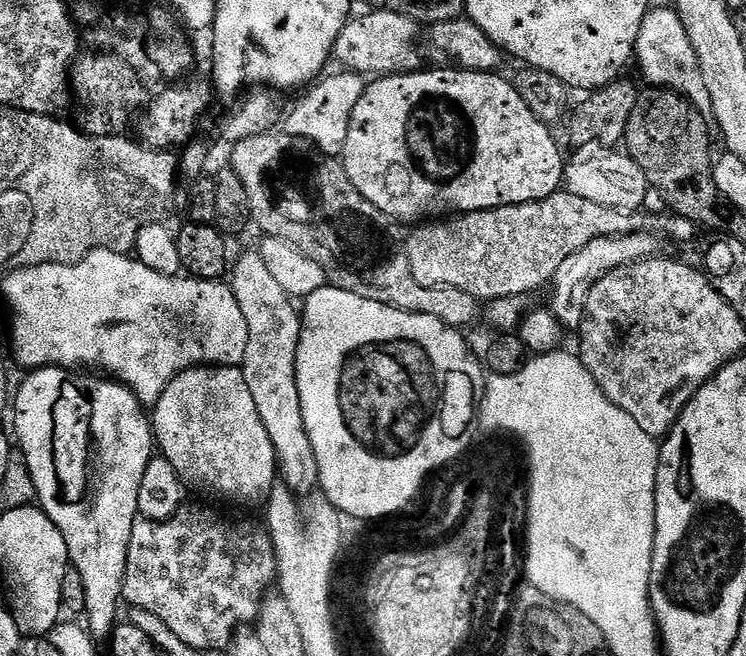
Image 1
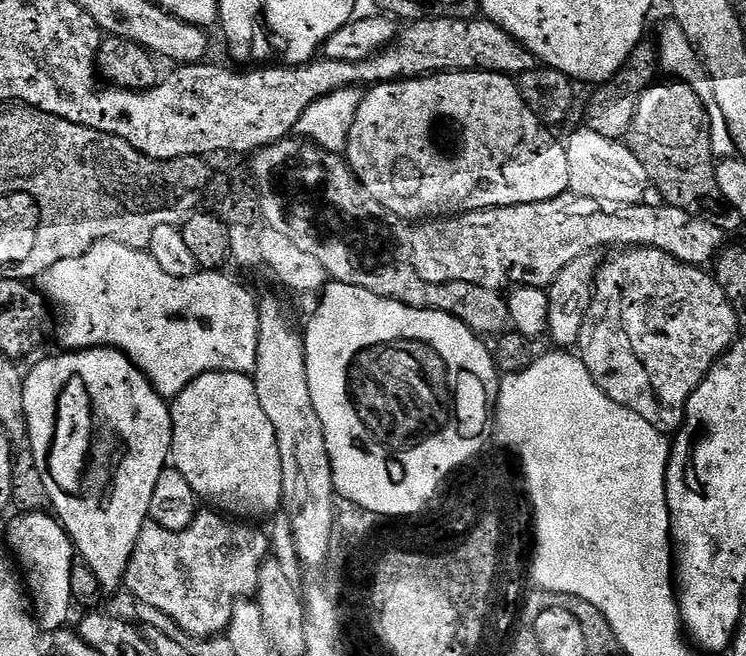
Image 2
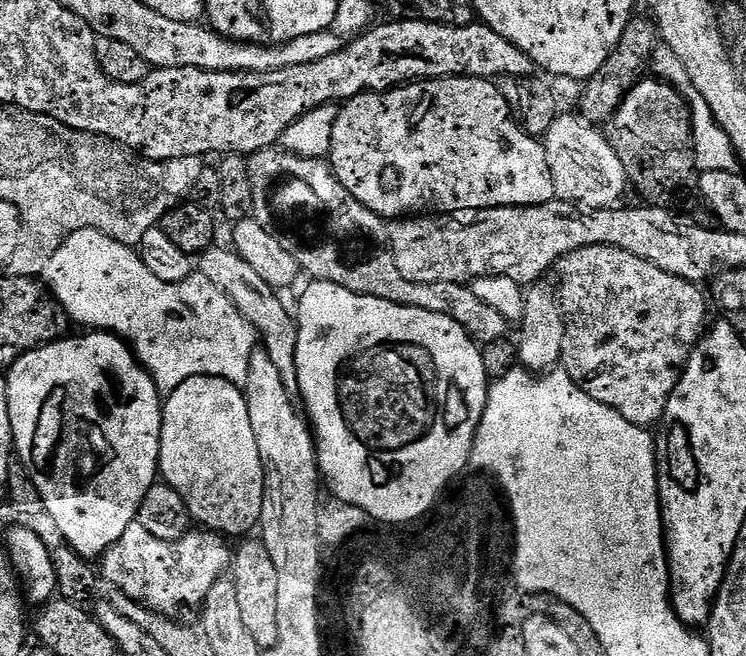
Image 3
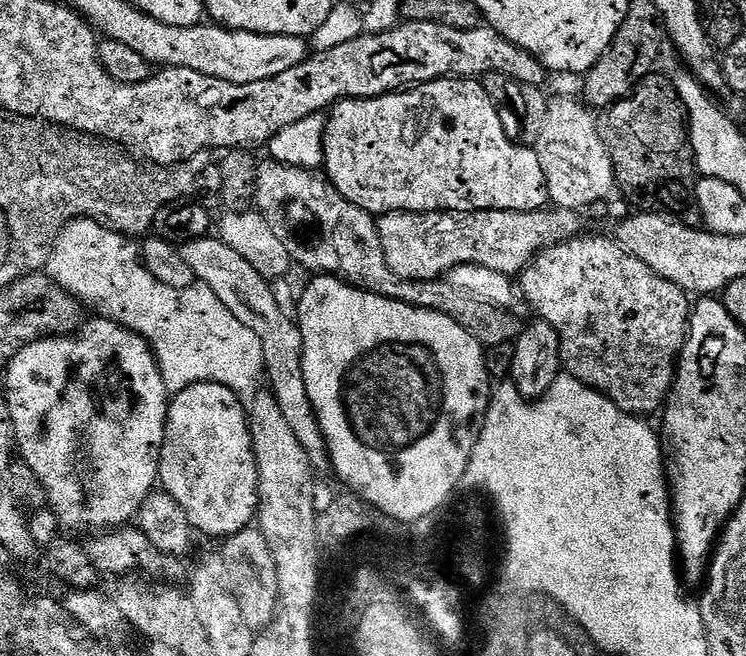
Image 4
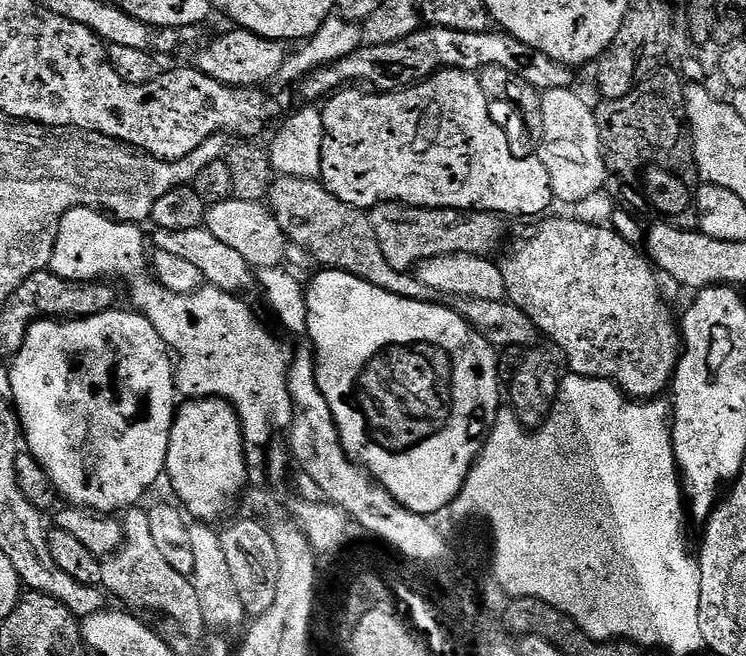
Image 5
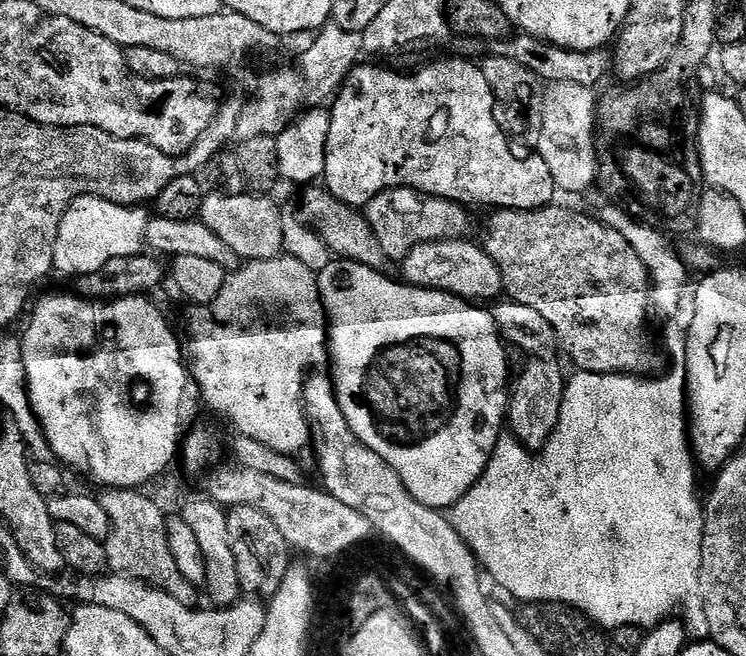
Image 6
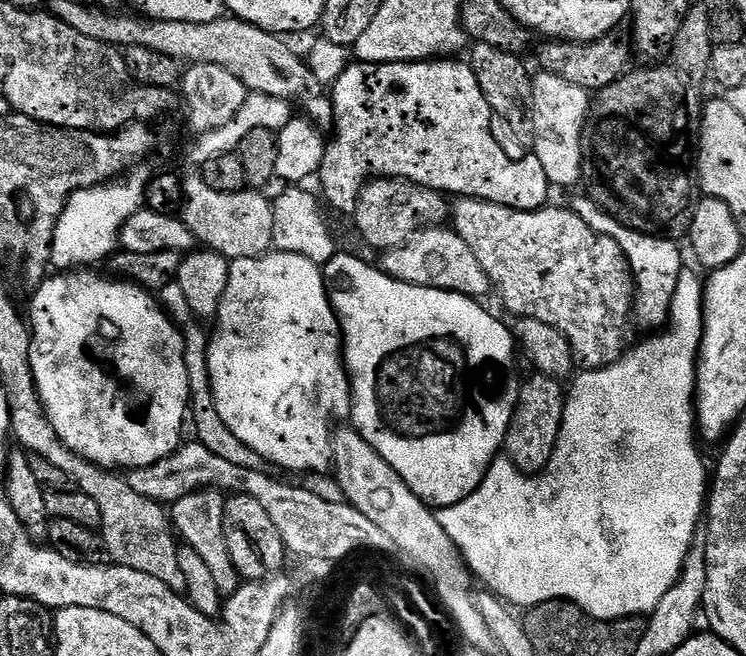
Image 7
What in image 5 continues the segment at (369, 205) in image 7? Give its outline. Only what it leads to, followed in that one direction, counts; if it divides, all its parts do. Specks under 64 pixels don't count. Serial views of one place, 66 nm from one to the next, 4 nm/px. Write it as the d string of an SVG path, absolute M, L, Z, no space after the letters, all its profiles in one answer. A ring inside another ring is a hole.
M403 202L378 204L368 212L378 246L382 246L382 254L386 254L386 262L390 262L396 272L406 273L411 273L421 260L429 260L431 256L445 256L451 252L488 256L499 246L504 236L499 215L471 211L457 215L457 220L452 220L452 216L454 212L450 208L415 208Z

